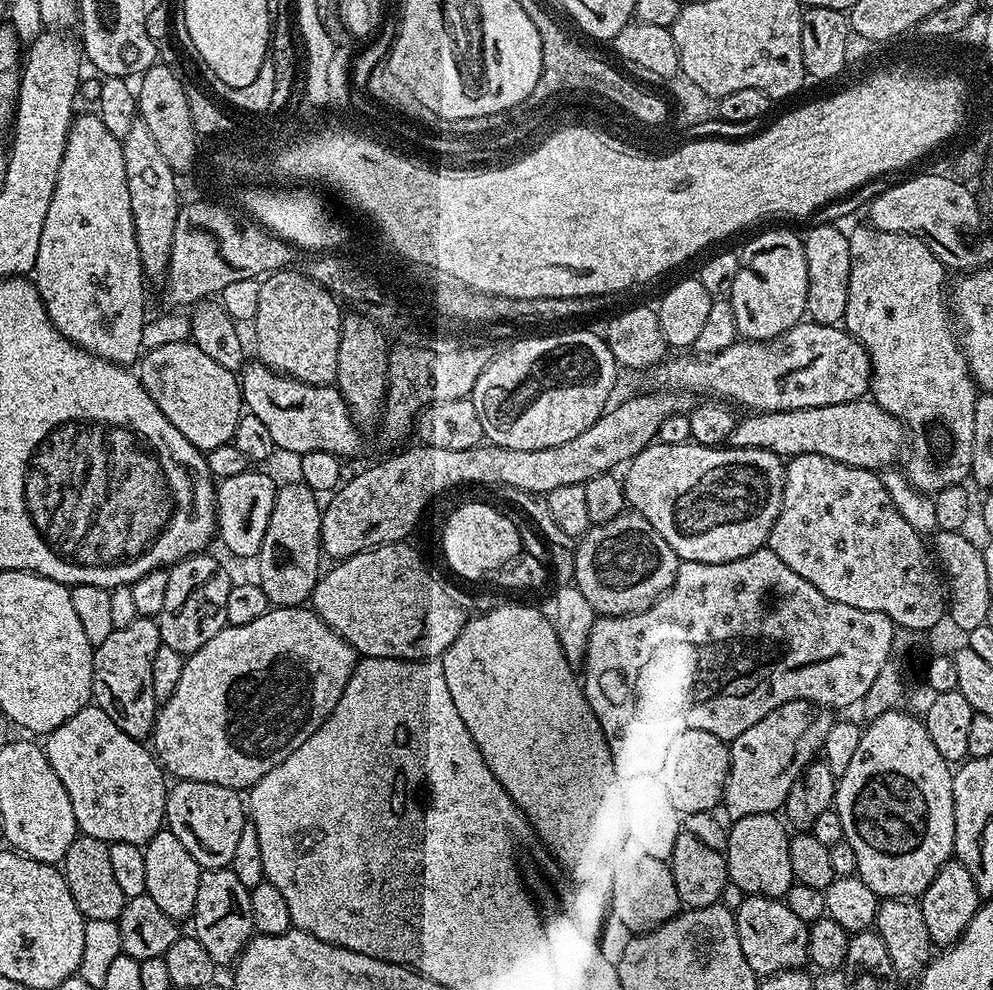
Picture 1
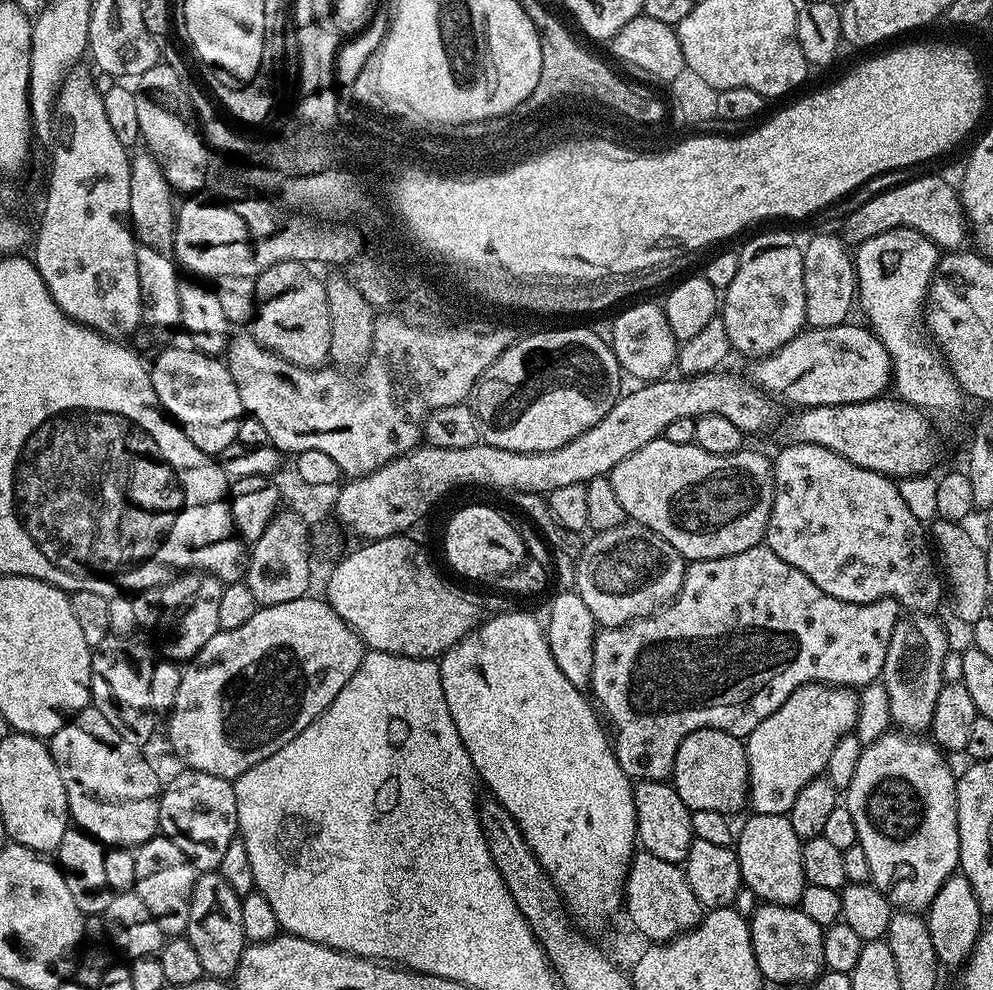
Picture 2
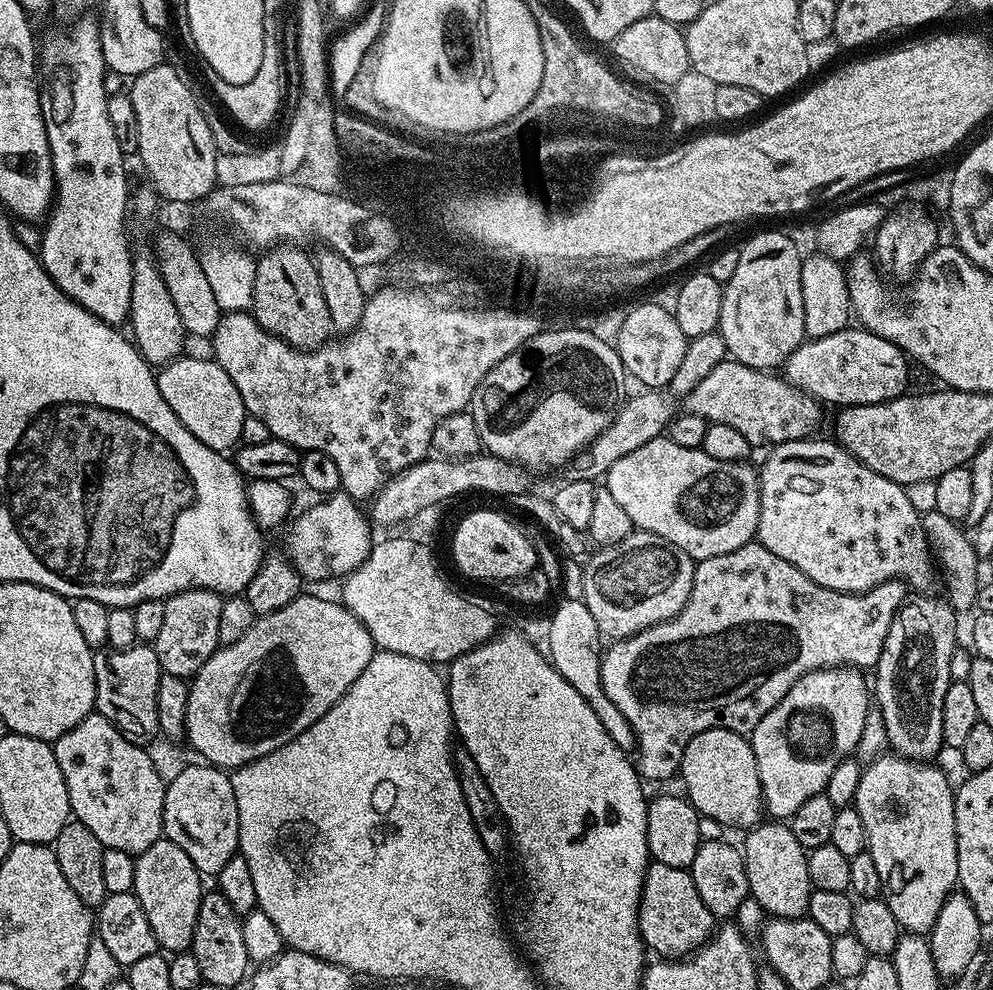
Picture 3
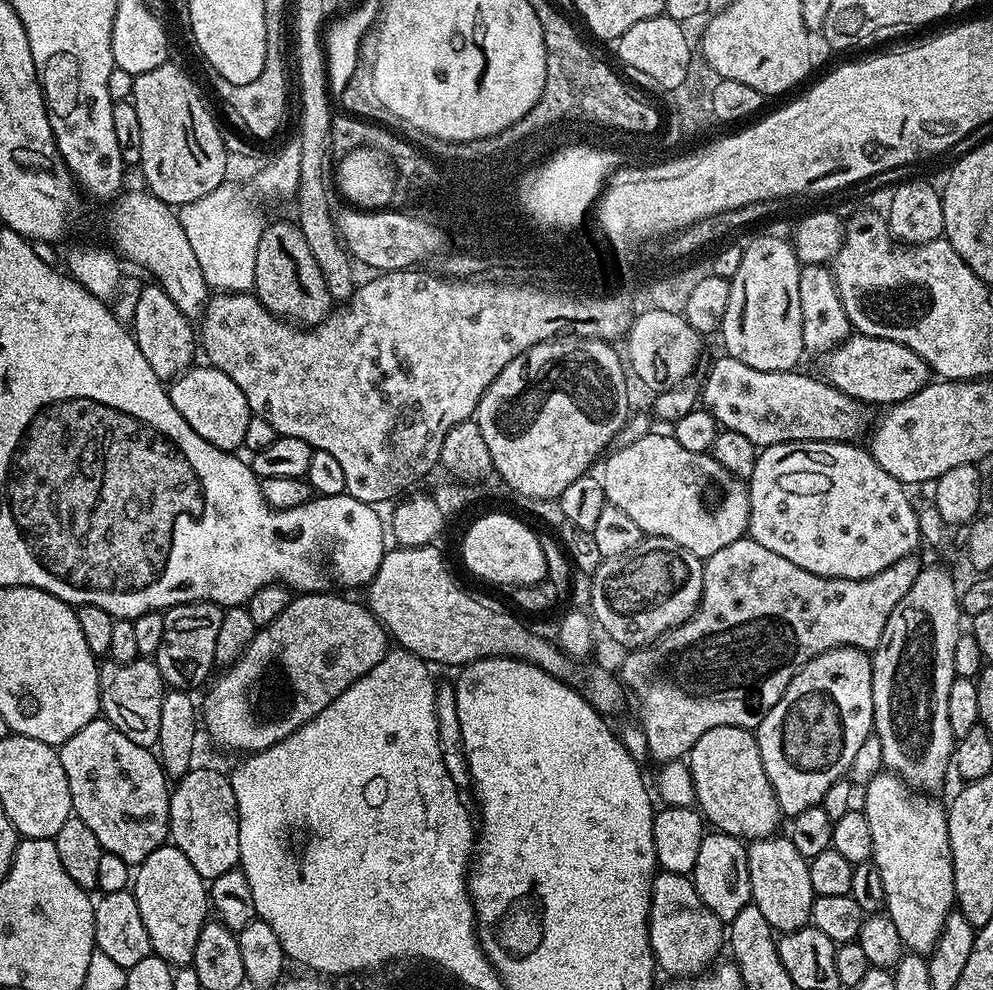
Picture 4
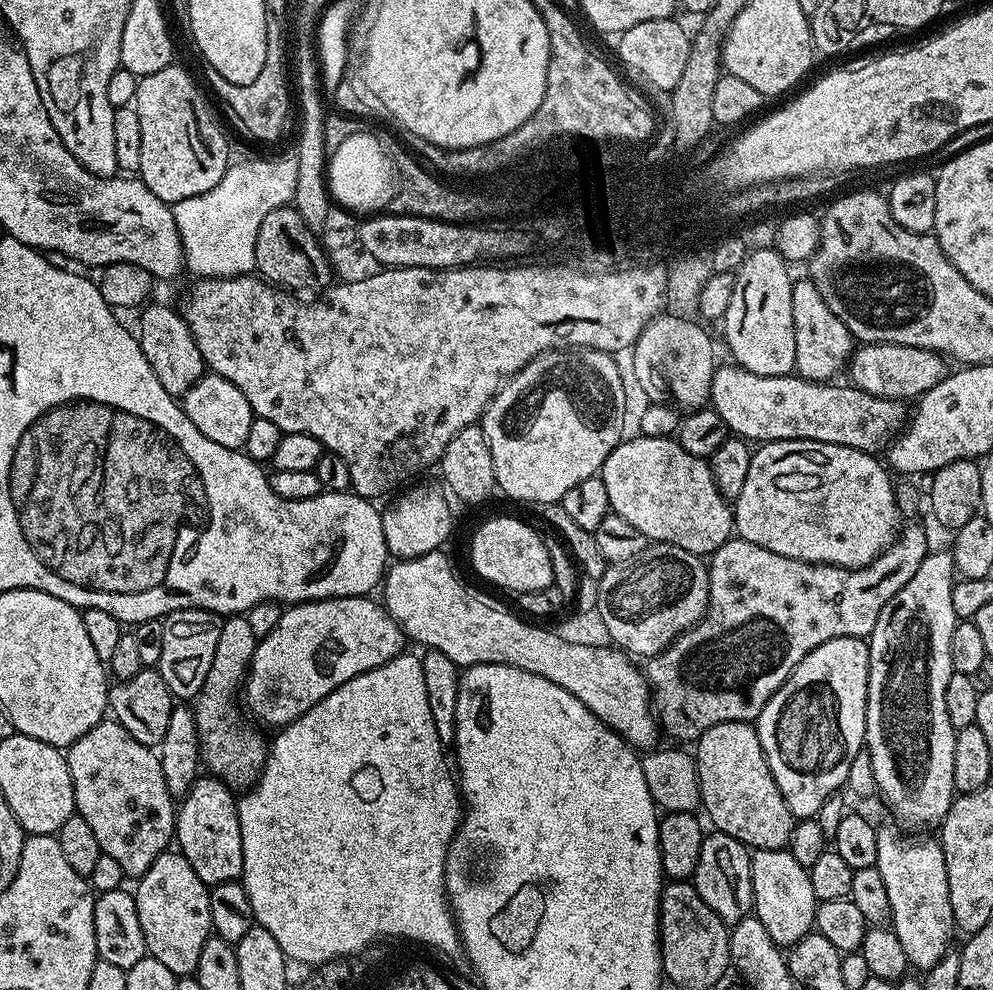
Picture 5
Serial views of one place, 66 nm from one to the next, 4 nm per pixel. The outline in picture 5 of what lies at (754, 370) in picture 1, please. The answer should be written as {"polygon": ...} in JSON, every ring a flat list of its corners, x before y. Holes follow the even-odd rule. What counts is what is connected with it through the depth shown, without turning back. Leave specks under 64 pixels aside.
{"polygon":[[867,342,861,343,853,351,846,369,847,375,852,375,851,383,866,394,901,402,912,402,923,396,931,388,938,386,938,382,946,379,949,371,949,361,931,348]]}

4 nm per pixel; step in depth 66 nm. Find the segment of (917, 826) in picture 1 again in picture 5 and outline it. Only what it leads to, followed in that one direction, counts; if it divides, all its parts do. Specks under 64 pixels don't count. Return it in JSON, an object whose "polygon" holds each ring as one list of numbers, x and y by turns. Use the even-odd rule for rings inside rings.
{"polygon":[[877,827,878,858,877,870,886,881,886,894,890,898,892,911,892,933,902,942,902,950,906,950,906,958,913,969,927,970,941,960,953,947,952,932,956,928,954,910,950,910,950,882,946,878,946,858,939,839,907,840,905,833,899,827]]}

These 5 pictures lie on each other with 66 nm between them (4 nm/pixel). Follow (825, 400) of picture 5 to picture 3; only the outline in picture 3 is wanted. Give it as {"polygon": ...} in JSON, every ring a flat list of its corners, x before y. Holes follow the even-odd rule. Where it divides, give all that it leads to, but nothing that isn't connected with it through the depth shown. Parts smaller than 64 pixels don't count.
{"polygon":[[726,358,718,366,714,366,714,370,710,370,710,374,706,374,706,378,702,378,702,382,698,382,698,386,694,386,694,390,683,397,682,404,684,412,698,414,698,418,708,421,709,424,734,426,734,430,741,432,753,446,775,446,811,437,819,433,816,431,820,428,820,419,825,412,819,400,809,396,802,389,795,388,783,375,760,371,731,358]]}

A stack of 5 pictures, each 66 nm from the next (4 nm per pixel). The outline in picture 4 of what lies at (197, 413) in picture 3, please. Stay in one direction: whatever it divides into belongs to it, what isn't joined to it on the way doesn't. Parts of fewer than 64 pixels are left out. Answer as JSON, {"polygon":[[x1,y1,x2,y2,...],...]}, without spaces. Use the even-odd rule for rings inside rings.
{"polygon":[[193,366,177,376,167,385,166,395,174,402,174,410,186,418,190,430,203,438,205,444,218,446,224,452,236,452,244,448,246,426,250,426,253,415,246,402,246,394,226,378,222,370,211,366]]}

